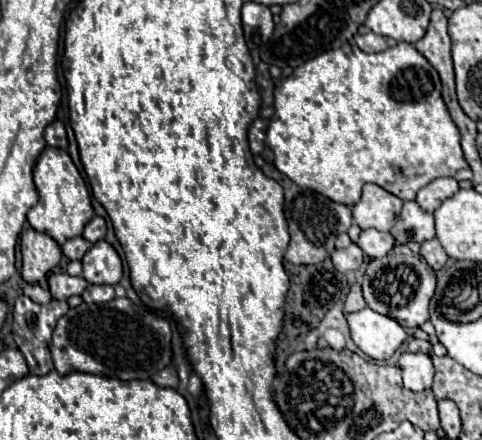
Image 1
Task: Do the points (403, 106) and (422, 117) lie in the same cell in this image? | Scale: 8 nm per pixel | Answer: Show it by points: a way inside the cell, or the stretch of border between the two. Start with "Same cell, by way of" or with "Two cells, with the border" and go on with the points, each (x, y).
Same cell, by way of (413, 114)

